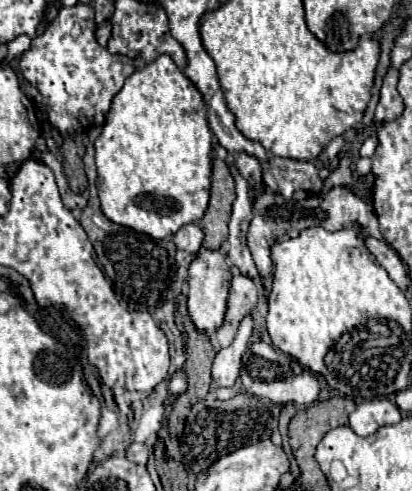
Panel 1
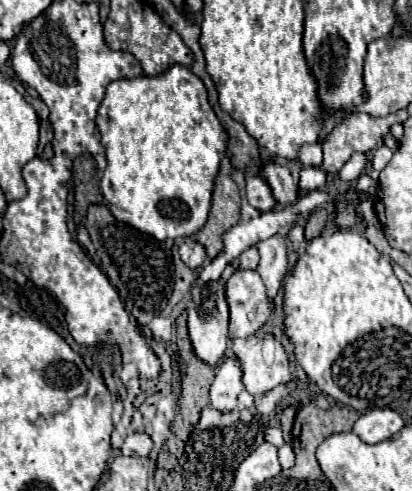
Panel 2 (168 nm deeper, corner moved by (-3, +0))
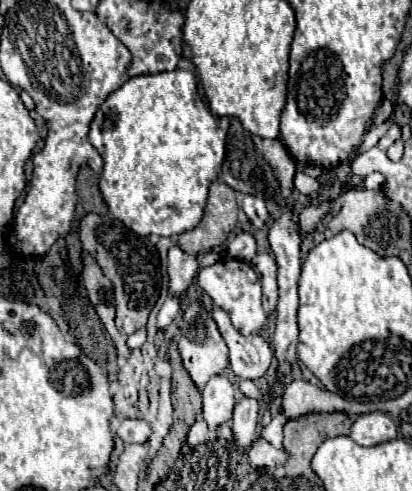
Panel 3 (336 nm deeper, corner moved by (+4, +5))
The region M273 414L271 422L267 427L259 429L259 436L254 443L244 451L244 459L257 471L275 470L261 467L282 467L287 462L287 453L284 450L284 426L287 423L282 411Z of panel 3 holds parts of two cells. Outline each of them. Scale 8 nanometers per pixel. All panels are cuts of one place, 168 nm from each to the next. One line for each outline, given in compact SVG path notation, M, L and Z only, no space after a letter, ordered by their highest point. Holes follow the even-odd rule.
M277 411L278 415L273 414L271 422L267 427L259 429L259 435L261 438L269 441L273 447L277 449L284 448L284 426L287 423L287 417L285 417L282 411Z
M258 436L257 440L254 440L254 443L249 446L248 450L244 451L244 459L246 459L249 462L249 465L253 468L256 468L257 471L263 471L263 470L275 470L275 469L264 469L261 467L275 467L277 465L277 468L282 467L282 465L287 462L287 453L285 452L284 448L277 449L276 447L273 447L269 441L261 438L261 436Z

